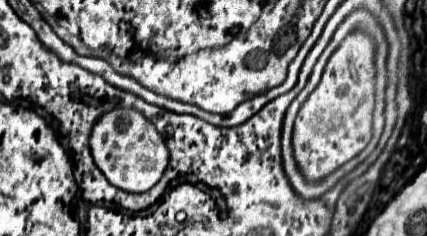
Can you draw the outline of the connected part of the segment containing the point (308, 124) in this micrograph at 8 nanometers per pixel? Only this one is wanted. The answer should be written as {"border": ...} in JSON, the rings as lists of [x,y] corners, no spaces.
{"border":[[[364,32],[350,34],[328,60],[318,88],[298,112],[294,124],[294,158],[302,174],[318,180],[354,158],[372,134],[374,110],[374,44]]]}

